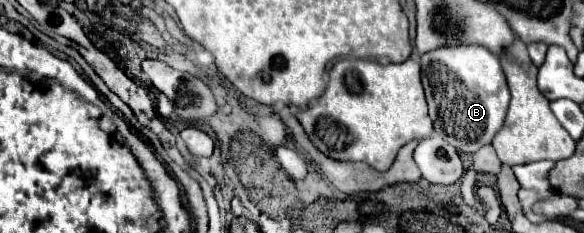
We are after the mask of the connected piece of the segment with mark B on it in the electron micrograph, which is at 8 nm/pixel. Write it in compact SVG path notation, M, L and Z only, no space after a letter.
M441 46L441 50L425 52L421 56L421 82L431 120L439 124L445 140L457 150L477 152L503 126L509 88L499 58L483 46Z

